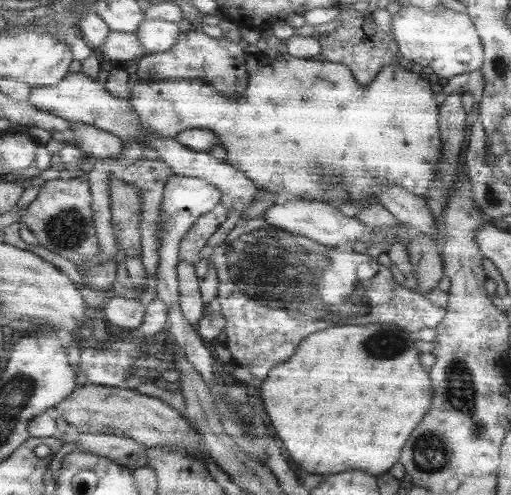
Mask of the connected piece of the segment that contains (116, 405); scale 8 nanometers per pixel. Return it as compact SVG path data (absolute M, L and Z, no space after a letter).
M87 383L77 388L73 395L61 403L60 406L57 406L55 410L59 413L59 417L63 417L74 430L80 433L89 434L96 432L97 434L108 433L108 435L123 436L132 439L135 443L143 444L145 450L151 447L176 447L176 449L182 449L183 451L188 451L191 455L196 455L197 459L205 460L199 447L200 436L195 433L195 429L189 427L189 423L181 413L172 405L166 404L164 400L145 395L136 389L126 386L118 388Z

